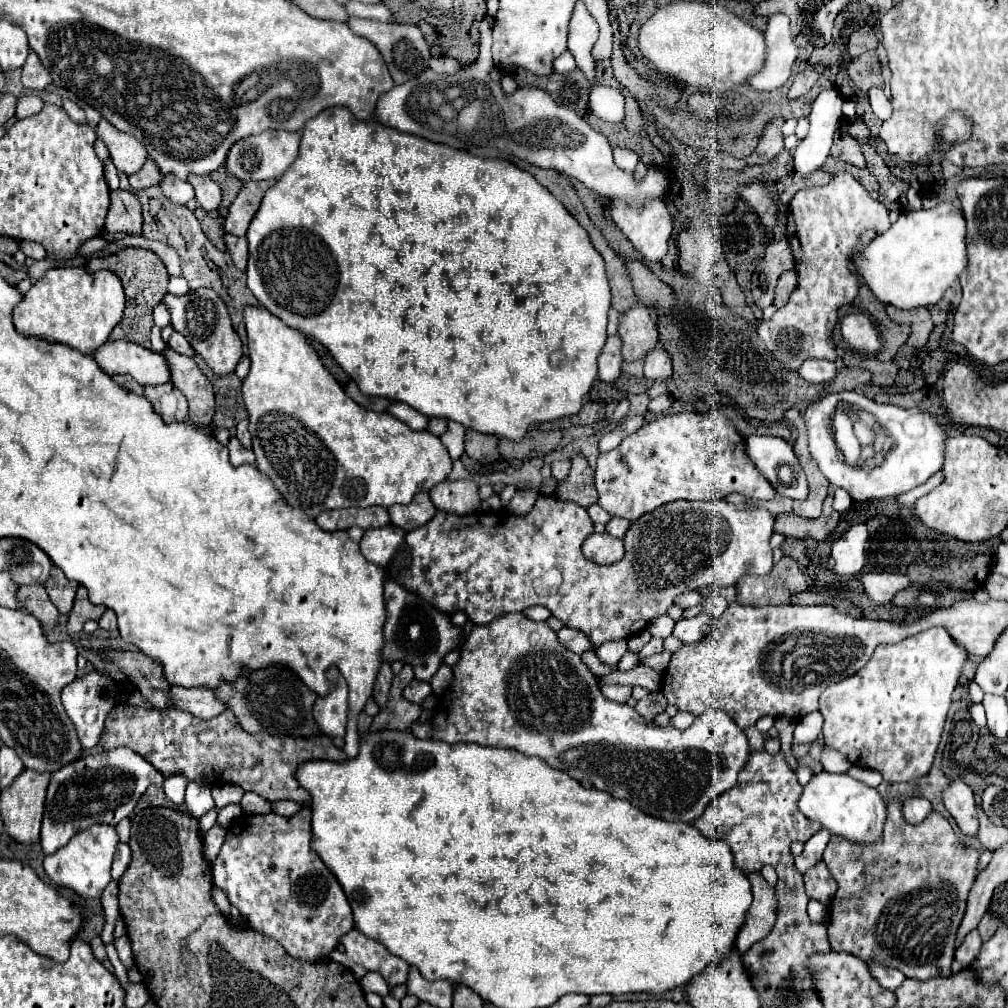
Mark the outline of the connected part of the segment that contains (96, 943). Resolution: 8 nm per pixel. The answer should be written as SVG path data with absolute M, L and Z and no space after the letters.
M95 938L93 942L91 942L91 948L93 948L93 954L95 954L95 958L109 970L109 972L113 972L113 966L111 966L111 962L109 962L109 958L107 958L107 952L105 952L105 944L101 942L101 938Z

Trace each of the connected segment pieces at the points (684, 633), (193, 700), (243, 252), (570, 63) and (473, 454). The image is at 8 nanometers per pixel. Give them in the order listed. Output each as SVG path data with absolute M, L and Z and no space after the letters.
M701 612L699 616L693 616L693 618L681 618L675 622L673 636L677 636L683 644L693 644L709 634L713 622L715 620L707 612Z
M173 686L171 700L173 700L175 708L187 710L197 718L213 718L227 710L225 702L219 702L219 698L213 694L213 690L207 690L207 688Z
M225 234L225 244L227 244L227 250L231 254L231 260L233 264L239 268L239 270L245 270L247 266L247 238L239 238L239 236L233 236L233 234Z
M565 52L565 54L561 54L561 58L553 60L553 70L555 72L571 72L575 68L577 68L577 64L575 64L575 60L569 52Z
M467 430L465 452L475 462L483 462L483 464L497 462L501 458L497 444L499 444L497 436L489 436L489 434L481 434L481 432L475 432L475 430Z

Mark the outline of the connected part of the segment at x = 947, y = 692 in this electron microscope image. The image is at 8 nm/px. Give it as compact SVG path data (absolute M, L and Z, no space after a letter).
M943 628L919 632L897 644L877 646L871 660L857 674L823 690L819 710L825 718L825 744L847 756L855 766L879 770L887 782L909 782L925 776L931 770L951 706L951 694L957 686L965 660L967 652L957 646Z

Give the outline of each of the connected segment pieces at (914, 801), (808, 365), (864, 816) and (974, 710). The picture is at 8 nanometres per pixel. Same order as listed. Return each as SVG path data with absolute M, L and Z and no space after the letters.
M907 798L903 802L903 816L909 824L919 824L931 812L931 804L925 798Z
M805 360L799 368L799 374L807 380L807 382L829 382L835 376L835 362L831 360Z
M829 772L813 774L809 784L803 786L803 794L799 798L799 810L809 820L821 822L821 826L825 826L831 834L841 834L861 846L877 842L887 818L885 800L879 796L875 788L867 786L861 780L851 778L849 774L829 774Z
M981 703L974 704L970 710L971 720L979 727L983 728L987 724L984 707Z

